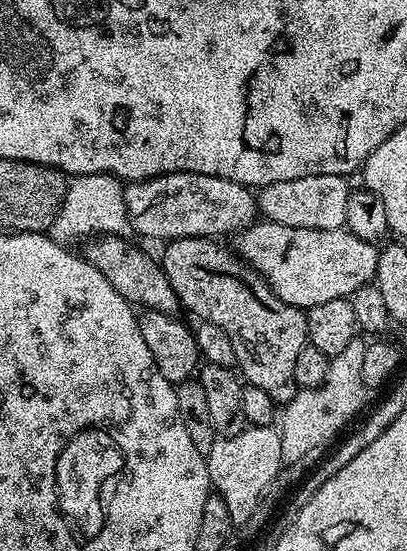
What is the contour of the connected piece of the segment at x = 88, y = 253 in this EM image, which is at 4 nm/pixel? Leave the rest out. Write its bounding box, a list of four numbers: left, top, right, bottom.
[83,236,182,316]

